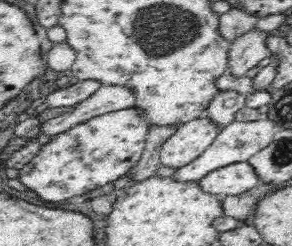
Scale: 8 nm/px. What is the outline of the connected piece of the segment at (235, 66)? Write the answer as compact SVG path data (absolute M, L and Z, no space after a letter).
M248 30L228 48L227 71L229 75L242 79L262 59L270 57L265 46L265 37L270 33Z

